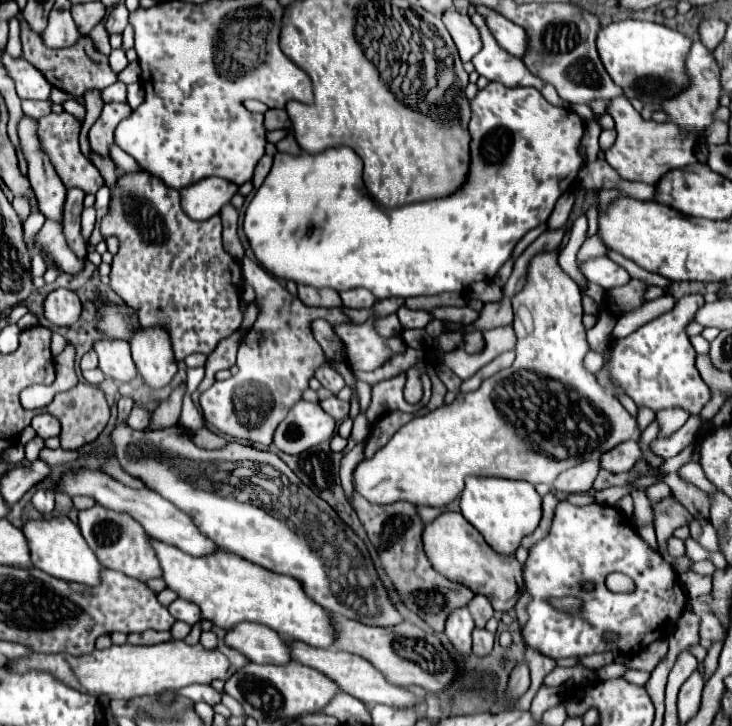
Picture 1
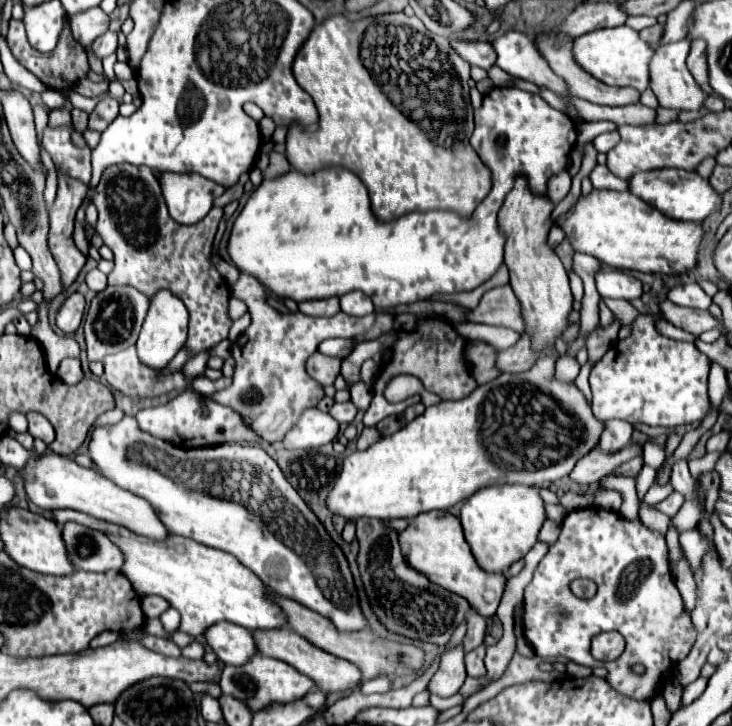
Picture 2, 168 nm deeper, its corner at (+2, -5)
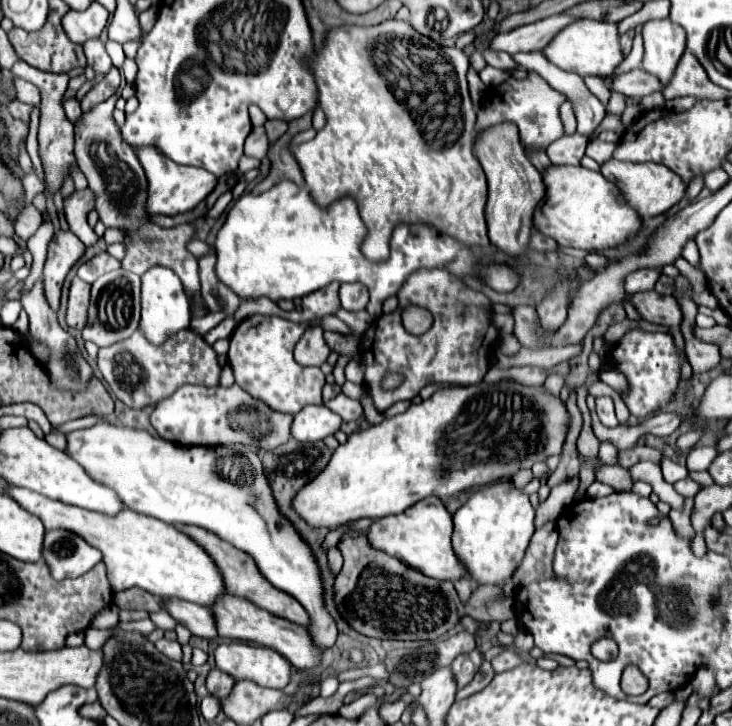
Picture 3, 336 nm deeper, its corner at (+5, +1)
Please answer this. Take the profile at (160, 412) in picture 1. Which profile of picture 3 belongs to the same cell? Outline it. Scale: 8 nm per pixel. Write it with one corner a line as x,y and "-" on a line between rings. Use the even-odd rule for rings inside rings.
229,316
229,318
225,318
221,324
217,324
213,330
209,330
209,334
205,336
205,342
213,344
213,342
217,342
217,340
221,340
221,338
229,338
235,328
237,328
237,322
235,322
233,316

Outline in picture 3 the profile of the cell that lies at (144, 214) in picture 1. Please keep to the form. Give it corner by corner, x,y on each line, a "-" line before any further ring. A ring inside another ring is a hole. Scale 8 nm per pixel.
117,96
101,102
91,112
83,114
83,118
75,124
75,156
79,170
85,174
89,188
95,194
95,212
99,220
107,228
119,228
125,232
125,258
121,260
121,268
129,270
137,276
143,276
153,266
171,268
183,282
185,294
191,304
191,312
197,318
209,314
209,306
201,296
201,282
199,282
199,260
187,250
187,244
195,236
193,224
179,224
175,228
161,228
159,224
151,222
147,212
147,196
149,184
145,170
129,144
117,136
117,124
113,122
113,108

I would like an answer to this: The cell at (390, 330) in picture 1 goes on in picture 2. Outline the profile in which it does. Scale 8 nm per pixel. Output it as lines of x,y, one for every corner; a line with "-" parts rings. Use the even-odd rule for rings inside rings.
240,274
240,278
230,286
230,294
246,302
252,324
238,336
230,350
236,362
234,384
210,398
238,410
266,442
280,442
298,422
300,414
306,408
314,408
324,398
324,388
306,374
306,360
326,338
354,338
356,334
364,334
374,324
374,314
362,318
344,312
338,312
332,318
310,318
302,312
280,314
266,304
264,286
248,274

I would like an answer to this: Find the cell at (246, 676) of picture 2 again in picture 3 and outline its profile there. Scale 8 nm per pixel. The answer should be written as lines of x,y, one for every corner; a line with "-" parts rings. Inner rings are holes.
219,644
217,668
235,680
251,680
265,688
285,688
291,682
291,664
271,648
249,644

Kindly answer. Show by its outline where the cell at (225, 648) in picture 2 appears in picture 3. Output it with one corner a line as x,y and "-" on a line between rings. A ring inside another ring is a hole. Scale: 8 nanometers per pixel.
169,600
169,604
163,602
163,608
179,624
185,624
185,628
189,628
193,636
199,636
199,638
205,638
205,640
219,638
215,614
209,608
201,608
199,604
189,604
185,600

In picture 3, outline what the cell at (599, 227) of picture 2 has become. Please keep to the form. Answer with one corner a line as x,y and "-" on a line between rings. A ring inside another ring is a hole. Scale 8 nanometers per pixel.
551,166
545,170
543,182
547,194
535,212
535,228
559,246
603,252
625,244
641,230
643,222
639,212
621,198
621,190
601,176
601,172
583,166

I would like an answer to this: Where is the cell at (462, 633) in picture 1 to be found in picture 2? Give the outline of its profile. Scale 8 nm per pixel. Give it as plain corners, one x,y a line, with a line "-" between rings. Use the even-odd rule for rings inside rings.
456,646
452,652
446,652
442,656
438,672
430,678
426,690
430,694
436,694
440,698
448,698
458,694
466,680
466,668
464,668
464,650
462,646

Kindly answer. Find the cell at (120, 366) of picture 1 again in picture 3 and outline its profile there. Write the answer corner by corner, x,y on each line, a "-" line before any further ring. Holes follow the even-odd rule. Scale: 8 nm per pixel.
189,328
185,332
179,332
179,336
173,336
173,340
167,340
161,348
153,348
153,344
149,344
137,330
127,340
101,348
97,364
111,392
131,408
157,404
157,400
171,396
181,384
215,386
221,372
215,350

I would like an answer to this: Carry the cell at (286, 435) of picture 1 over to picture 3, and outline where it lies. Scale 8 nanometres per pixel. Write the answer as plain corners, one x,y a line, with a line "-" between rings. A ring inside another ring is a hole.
305,406
291,424
291,436
299,442
317,442
331,436
341,426
341,416
331,412
327,406

